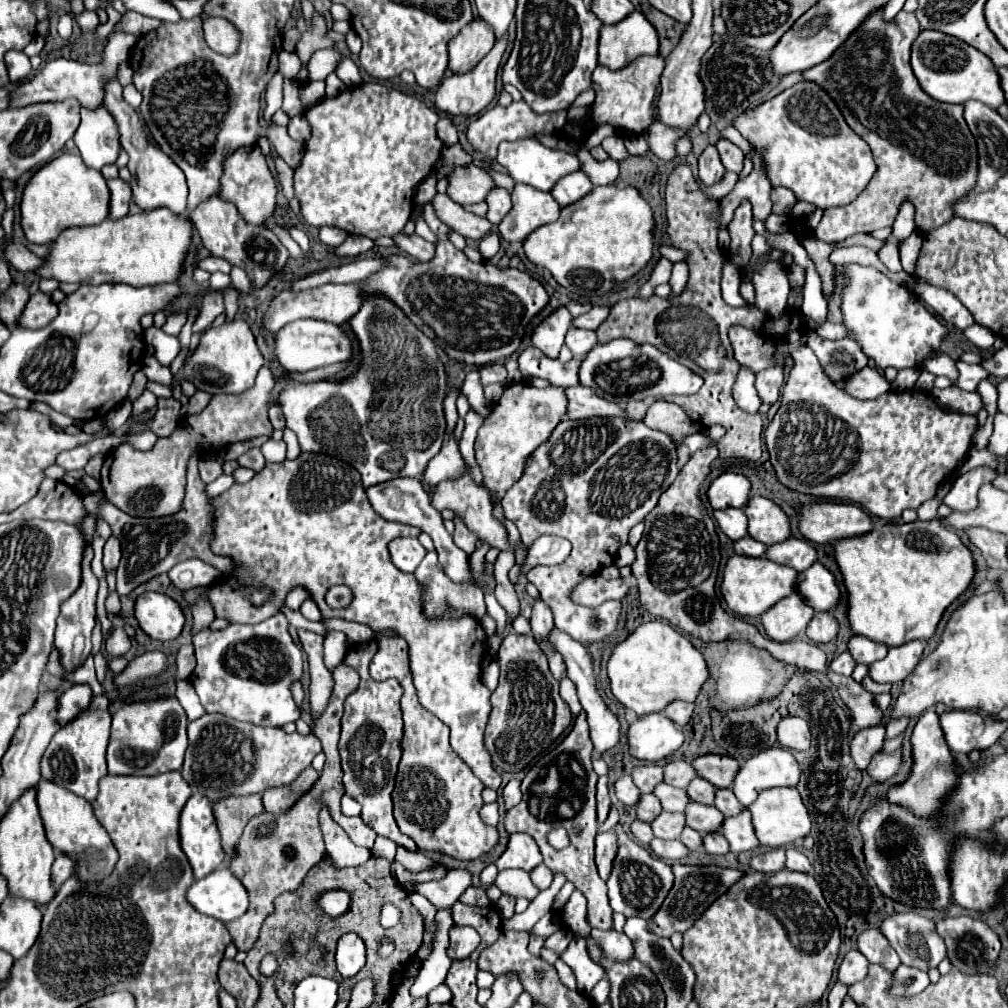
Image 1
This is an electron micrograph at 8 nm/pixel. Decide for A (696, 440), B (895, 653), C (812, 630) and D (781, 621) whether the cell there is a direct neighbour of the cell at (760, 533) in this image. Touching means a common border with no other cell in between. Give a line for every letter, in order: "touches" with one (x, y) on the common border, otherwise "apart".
A: apart
B: apart
C: apart
D: apart

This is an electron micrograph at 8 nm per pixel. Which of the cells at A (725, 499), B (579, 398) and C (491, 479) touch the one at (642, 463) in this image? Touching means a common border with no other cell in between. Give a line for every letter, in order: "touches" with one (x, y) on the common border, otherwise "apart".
A: apart
B: touches (599, 416)
C: touches (529, 457)

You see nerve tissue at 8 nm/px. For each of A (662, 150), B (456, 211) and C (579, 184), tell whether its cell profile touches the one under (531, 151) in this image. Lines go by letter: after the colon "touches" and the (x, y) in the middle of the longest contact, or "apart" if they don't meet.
A: apart
B: apart
C: touches (563, 176)

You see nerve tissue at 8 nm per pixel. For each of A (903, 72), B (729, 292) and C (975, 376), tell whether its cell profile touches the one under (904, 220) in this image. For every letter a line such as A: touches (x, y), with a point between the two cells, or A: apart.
A: touches (914, 212)
B: apart
C: apart

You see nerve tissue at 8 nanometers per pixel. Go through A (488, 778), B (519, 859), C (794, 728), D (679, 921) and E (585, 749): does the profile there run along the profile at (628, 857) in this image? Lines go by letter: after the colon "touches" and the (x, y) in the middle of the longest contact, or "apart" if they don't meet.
A: apart
B: apart
C: apart
D: touches (667, 893)
E: touches (608, 896)

